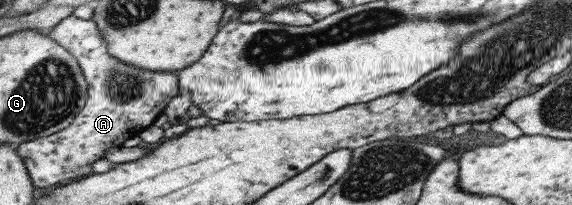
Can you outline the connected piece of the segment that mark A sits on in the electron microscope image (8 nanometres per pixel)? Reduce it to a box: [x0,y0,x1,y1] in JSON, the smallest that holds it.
[17,16,180,189]

